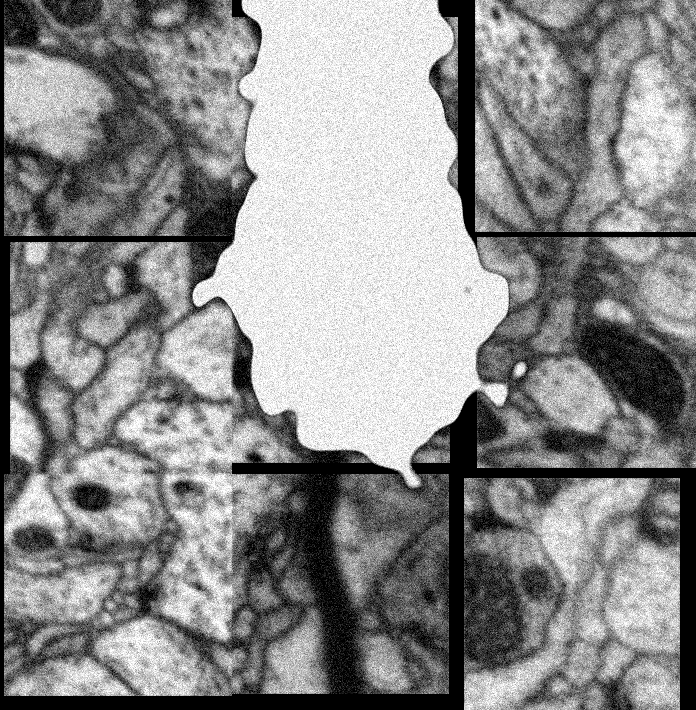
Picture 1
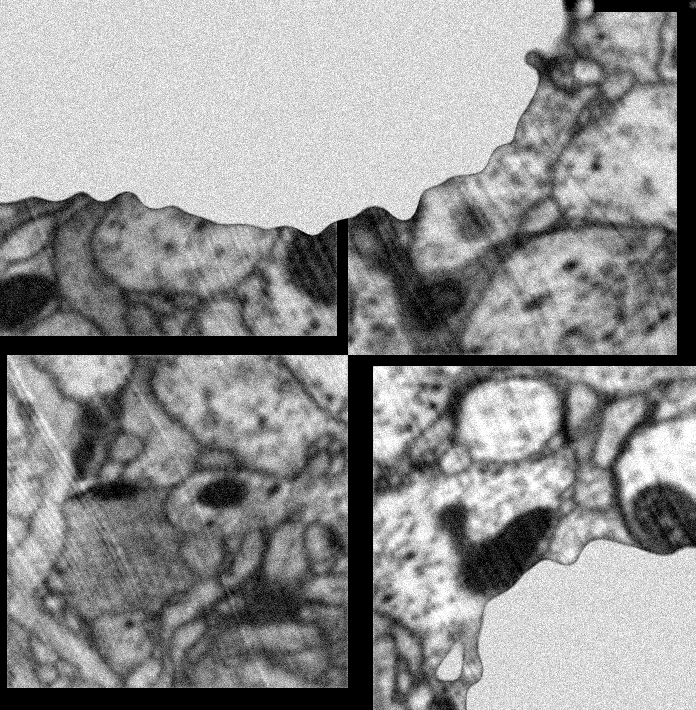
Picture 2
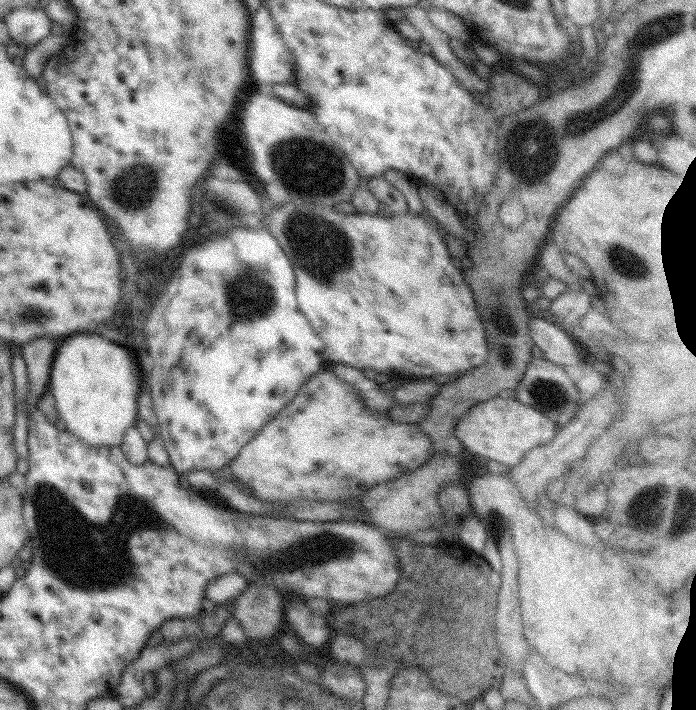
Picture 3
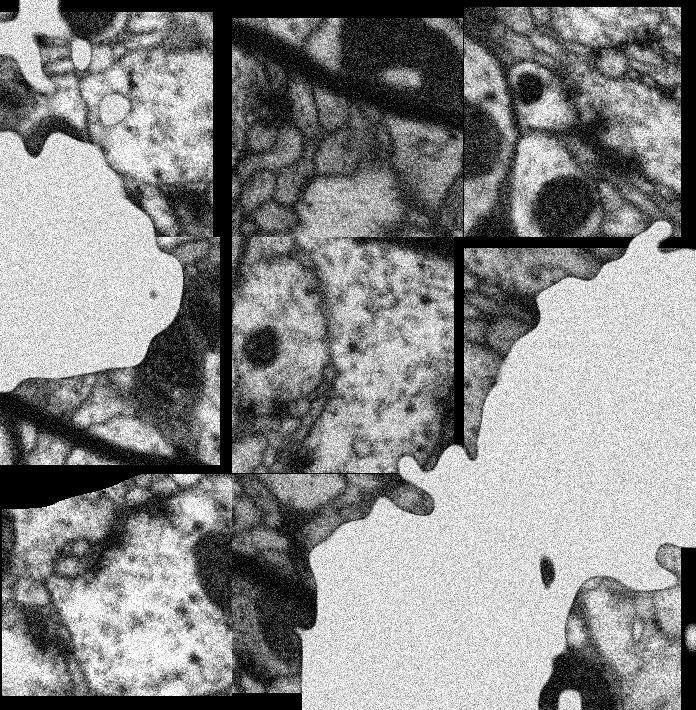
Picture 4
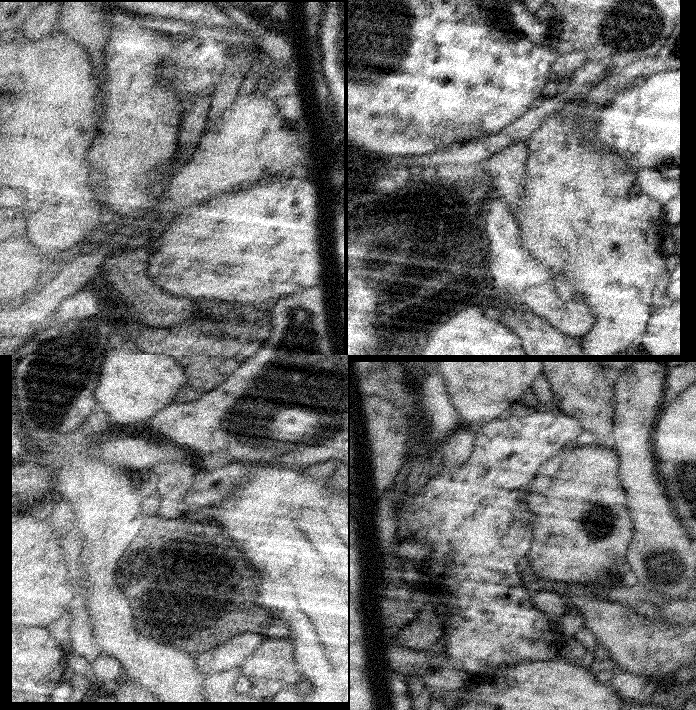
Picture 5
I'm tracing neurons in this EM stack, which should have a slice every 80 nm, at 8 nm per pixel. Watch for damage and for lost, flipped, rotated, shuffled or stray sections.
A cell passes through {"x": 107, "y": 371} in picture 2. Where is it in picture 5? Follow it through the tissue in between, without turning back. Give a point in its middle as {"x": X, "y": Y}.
{"x": 141, "y": 378}

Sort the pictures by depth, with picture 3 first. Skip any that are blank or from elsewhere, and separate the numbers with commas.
3, 2, 4, 1, 5

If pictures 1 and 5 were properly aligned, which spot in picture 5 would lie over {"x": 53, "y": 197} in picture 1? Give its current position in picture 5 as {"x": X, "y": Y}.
{"x": 644, "y": 202}

